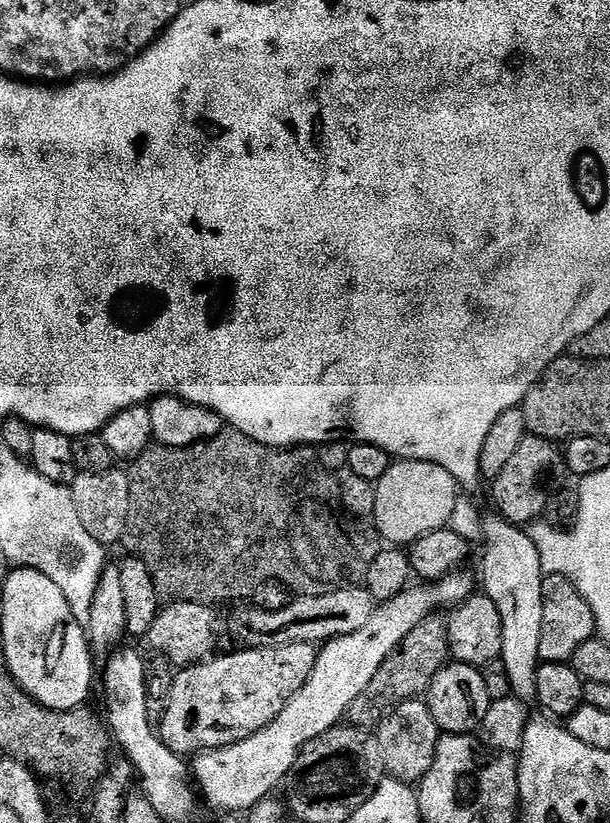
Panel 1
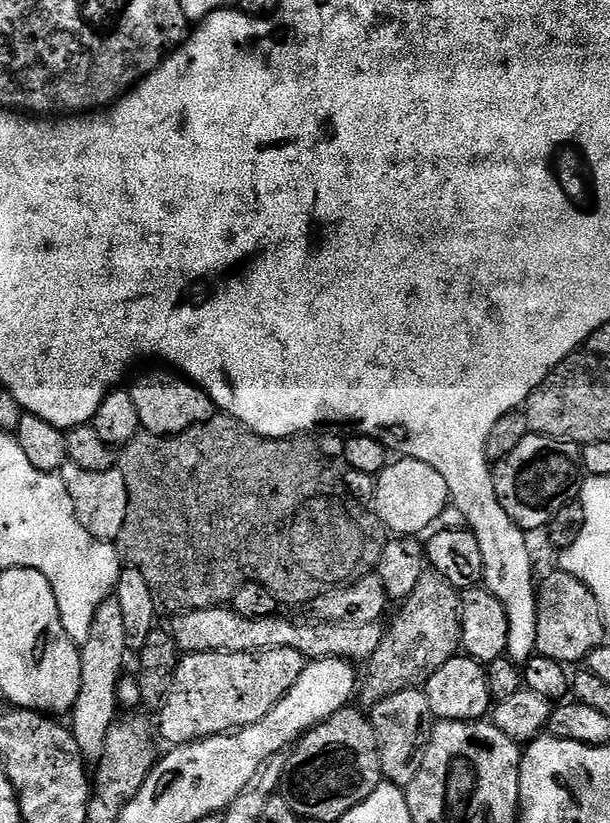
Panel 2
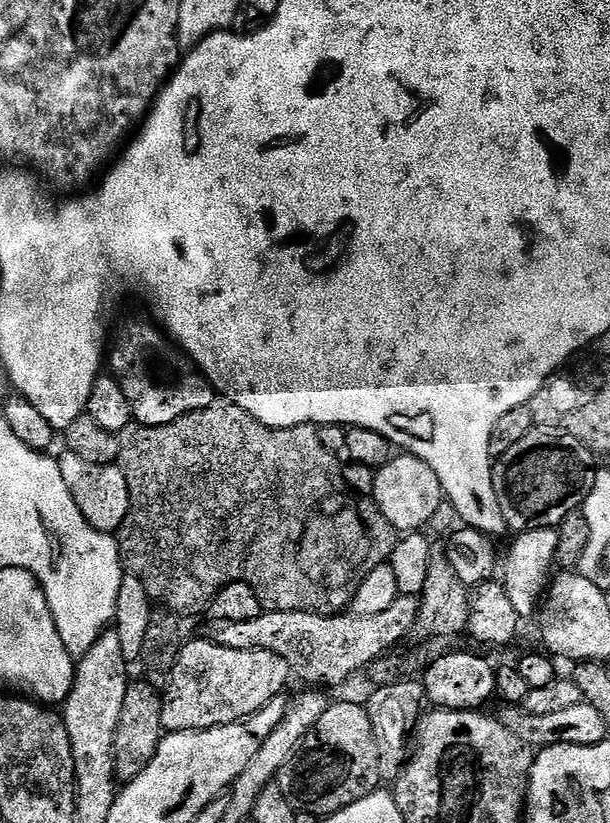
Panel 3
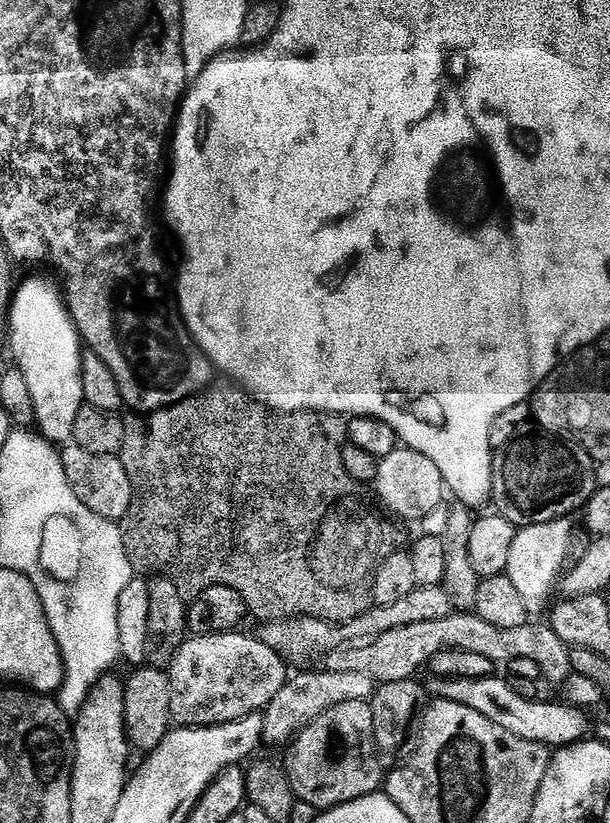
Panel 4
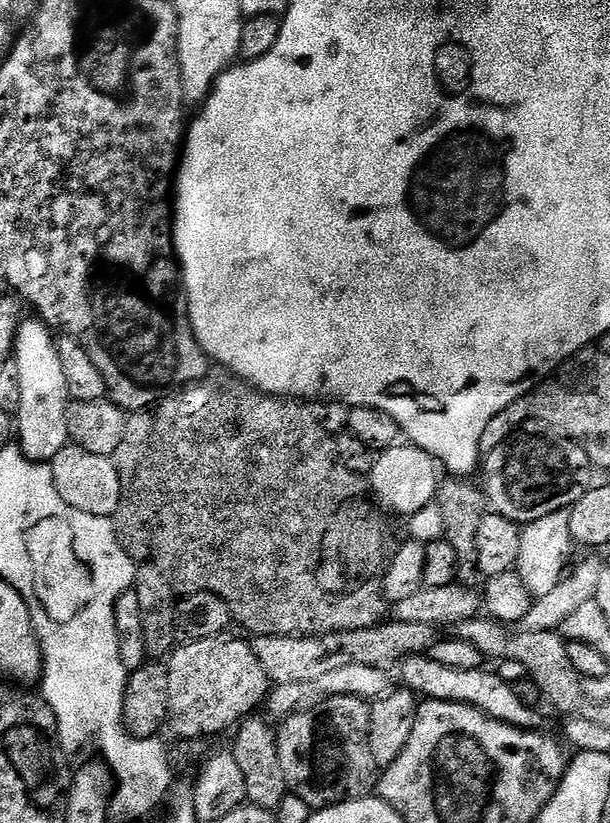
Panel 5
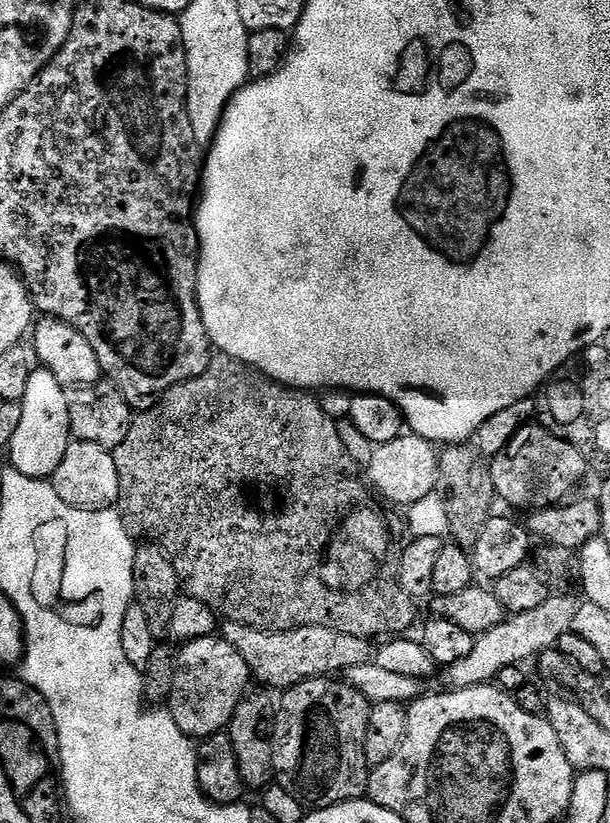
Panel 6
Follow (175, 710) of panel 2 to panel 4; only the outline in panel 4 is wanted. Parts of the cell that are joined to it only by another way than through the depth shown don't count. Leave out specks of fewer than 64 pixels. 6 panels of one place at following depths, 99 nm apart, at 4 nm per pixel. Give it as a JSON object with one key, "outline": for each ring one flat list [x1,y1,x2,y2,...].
{"outline":[[240,630,220,635,185,639,176,652,166,675,169,680,171,723,182,728,209,728,263,712,282,690,290,675,289,665,255,635,243,636]]}

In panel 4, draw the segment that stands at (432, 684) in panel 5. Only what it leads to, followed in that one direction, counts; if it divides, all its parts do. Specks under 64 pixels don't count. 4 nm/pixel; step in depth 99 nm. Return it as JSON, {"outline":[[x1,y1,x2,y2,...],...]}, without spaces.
{"outline":[[499,675,484,676,481,680,446,680,437,679,435,695,441,700,458,702,482,718,490,718,494,726,502,726,502,730,510,730,518,738,526,742,543,744,549,750,569,748,571,744,578,744,581,740,589,739,588,716,583,708,567,702,555,704,552,700,541,698,539,700,527,700,518,694,514,694,511,683,507,679,499,680]]}

